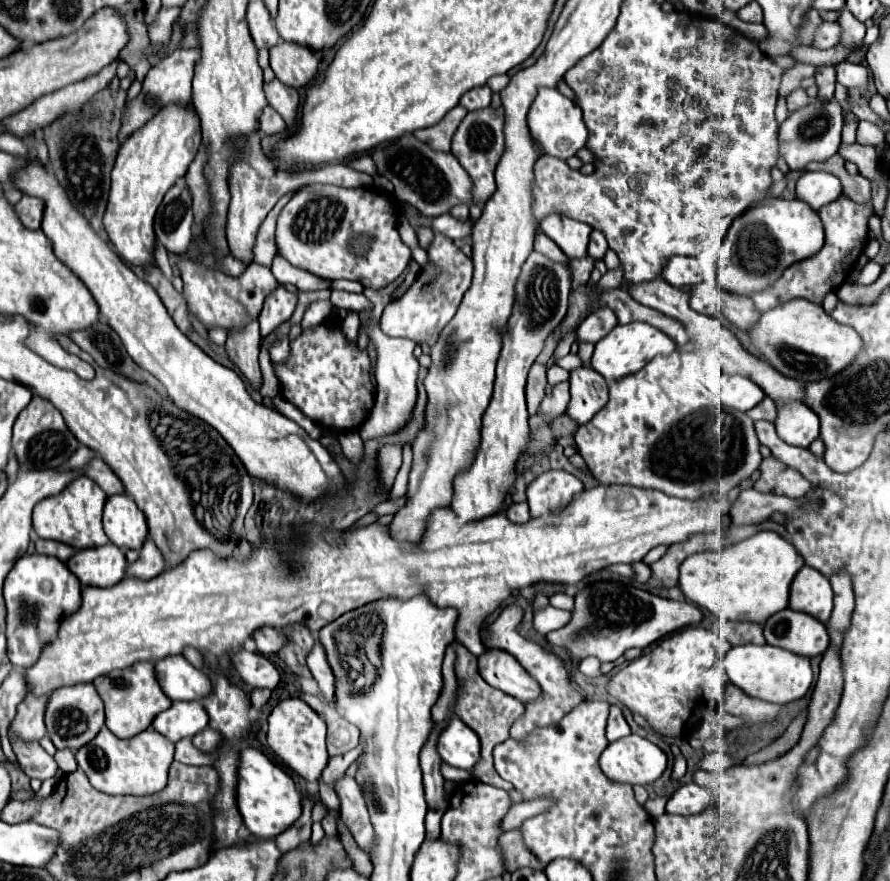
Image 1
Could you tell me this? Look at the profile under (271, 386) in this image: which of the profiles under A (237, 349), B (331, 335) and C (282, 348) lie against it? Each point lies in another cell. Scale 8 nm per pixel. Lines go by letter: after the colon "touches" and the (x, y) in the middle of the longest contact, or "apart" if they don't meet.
A: touches (259, 367)
B: touches (276, 377)
C: touches (268, 354)

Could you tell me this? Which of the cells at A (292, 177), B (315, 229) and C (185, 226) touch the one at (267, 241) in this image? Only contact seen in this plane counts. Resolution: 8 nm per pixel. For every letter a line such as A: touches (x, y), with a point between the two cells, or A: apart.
A: touches (264, 220)
B: touches (276, 223)
C: apart

